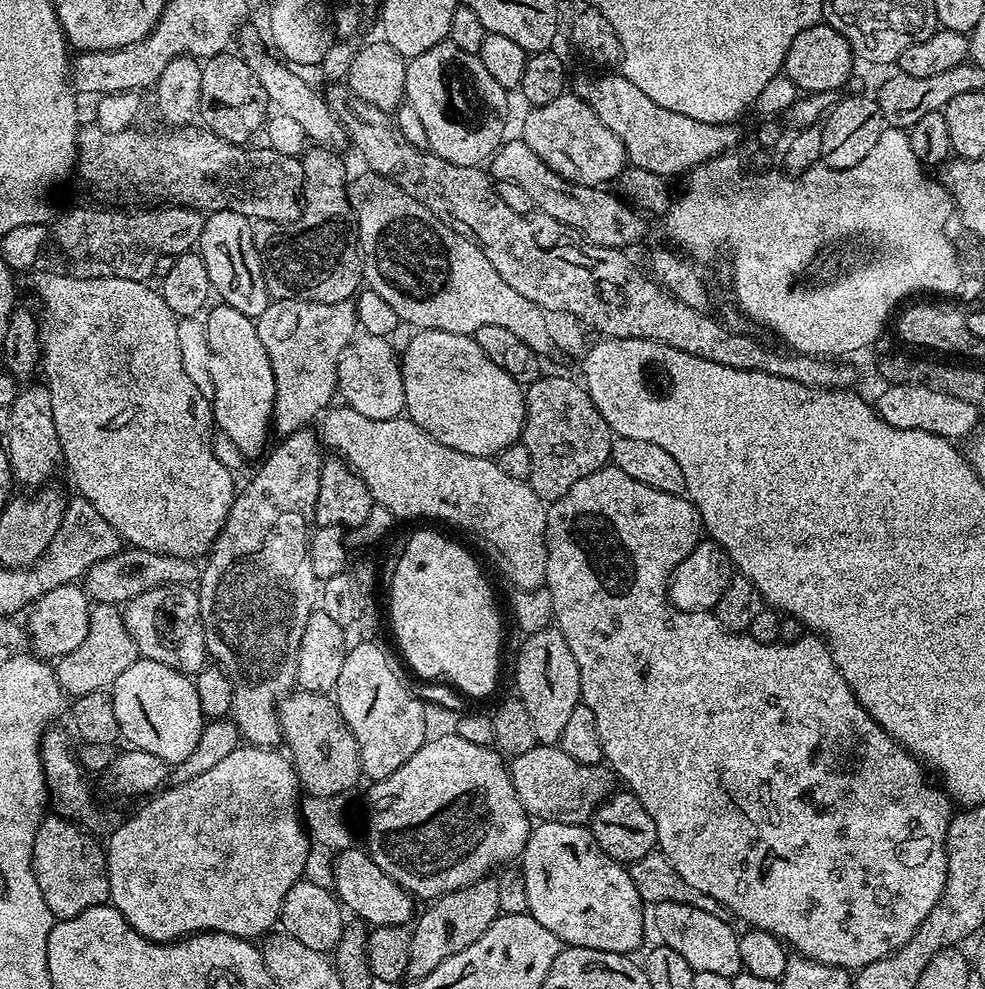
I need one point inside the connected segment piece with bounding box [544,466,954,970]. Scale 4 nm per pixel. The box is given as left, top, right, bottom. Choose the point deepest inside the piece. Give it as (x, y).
(771, 788)

